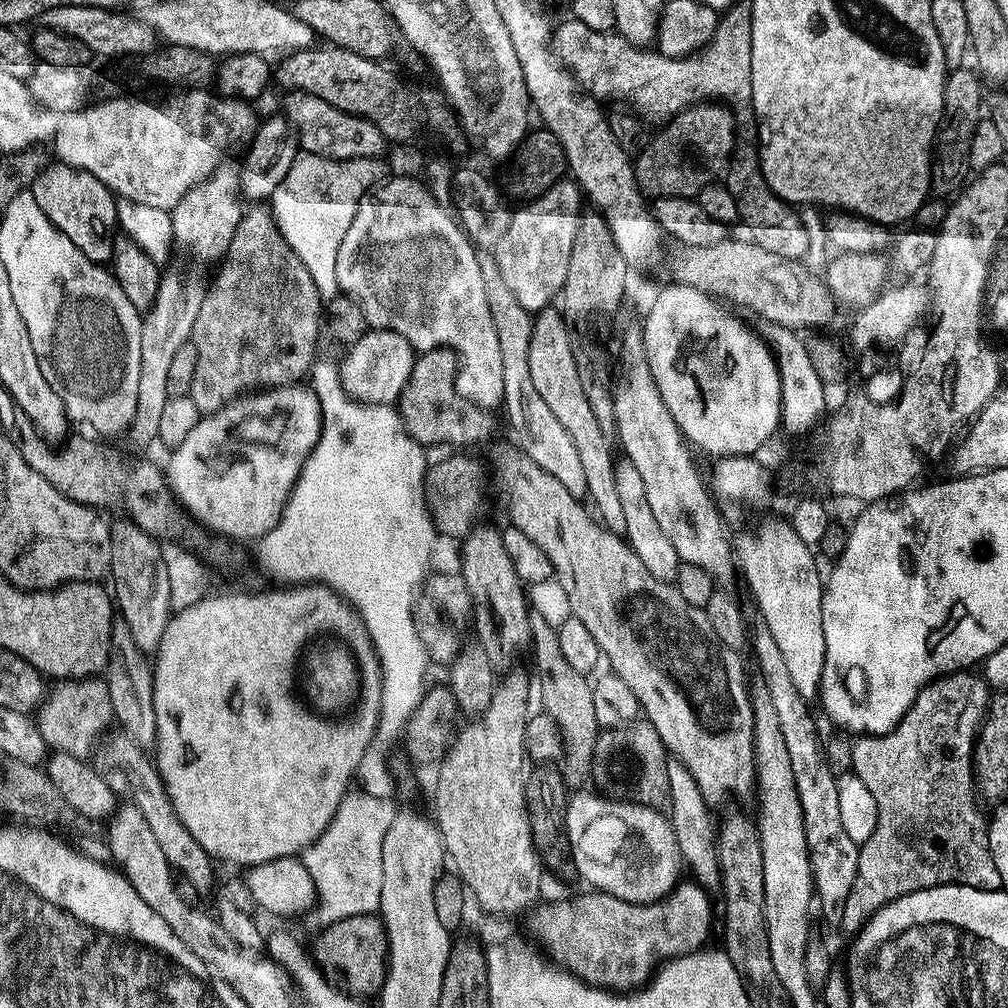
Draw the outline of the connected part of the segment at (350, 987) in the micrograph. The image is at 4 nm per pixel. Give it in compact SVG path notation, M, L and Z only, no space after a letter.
M379 915L355 916L342 918L342 922L334 922L319 929L316 941L310 944L310 955L317 968L343 991L357 997L375 997L379 993L384 980L388 977L388 935L384 929L384 921Z

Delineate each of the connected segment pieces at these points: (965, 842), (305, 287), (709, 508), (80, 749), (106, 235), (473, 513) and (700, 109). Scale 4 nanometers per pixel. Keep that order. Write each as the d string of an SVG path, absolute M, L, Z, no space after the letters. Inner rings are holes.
M961 670L933 680L916 695L915 704L910 706L910 710L900 719L894 730L890 730L881 736L860 736L853 743L851 771L862 782L862 786L866 786L866 790L870 790L870 794L874 794L874 802L878 806L878 822L874 834L870 834L866 843L859 845L857 877L854 878L853 889L850 890L849 897L846 898L846 908L843 911L841 922L841 929L844 932L848 931L849 934L859 932L880 908L918 890L937 888L943 884L965 884L971 888L981 888L987 892L994 892L1000 888L998 866L994 866L994 858L990 854L990 846L988 845L988 820L986 816L980 813L979 806L981 807L981 805L978 803L976 780L972 777L972 746L976 743L976 733L980 731L980 726L984 723L984 714L988 711L990 699L990 689L983 675L976 673L975 676L974 673L975 671L972 670Z
M252 206L252 208L241 215L238 222L238 230L234 230L234 238L230 238L230 246L228 253L224 255L223 260L219 261L218 267L215 269L216 277L213 278L212 284L210 280L209 288L205 294L204 301L198 318L195 319L194 328L191 337L191 344L194 350L198 350L198 367L194 370L194 382L192 383L192 391L190 393L194 406L198 406L201 414L211 414L218 412L240 399L245 394L251 394L257 390L271 390L273 388L286 388L295 385L297 382L309 375L312 371L313 364L318 359L316 353L316 319L322 316L322 301L318 290L314 286L314 282L310 278L310 274L306 270L306 266L298 258L298 254L294 254L294 250L280 237L280 231L276 228L276 221L272 219L272 213L267 207Z
M632 328L620 344L620 382L614 388L615 435L620 436L623 455L634 462L646 486L646 498L662 534L674 542L681 564L693 564L717 581L734 576L734 544L724 533L724 524L716 513L713 495L700 481L700 472L692 461L693 453L686 443L680 427L674 422L666 402L662 402L658 386L650 374L646 358L644 333Z
M107 679L62 680L53 685L35 717L36 724L42 730L42 738L48 743L52 752L88 760L91 752L97 751L102 737L109 731L107 728L113 727L114 724Z
M52 162L49 168L41 167L37 171L30 191L34 202L42 206L42 214L46 214L46 218L50 218L50 222L62 230L62 234L66 234L66 238L70 238L70 242L86 254L86 258L95 260L101 266L111 261L114 237L118 232L117 197L101 180L89 172L71 168L69 164Z
M452 456L449 460L438 461L433 468L431 465L425 471L424 498L441 537L464 538L477 527L476 519L484 508L484 476L486 480L485 465L483 468L472 456Z
M695 102L672 116L663 127L634 160L641 193L648 198L699 197L733 159L738 121L732 109L719 102Z

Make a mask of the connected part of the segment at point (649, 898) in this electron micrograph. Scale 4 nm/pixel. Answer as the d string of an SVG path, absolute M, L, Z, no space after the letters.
M577 791L576 797L567 801L564 813L564 826L568 830L572 861L576 863L579 879L592 884L588 886L593 889L608 892L637 906L663 900L676 887L681 879L680 868L682 870L680 847L676 845L671 823L652 808L643 808L631 802L617 802L603 794L588 791Z

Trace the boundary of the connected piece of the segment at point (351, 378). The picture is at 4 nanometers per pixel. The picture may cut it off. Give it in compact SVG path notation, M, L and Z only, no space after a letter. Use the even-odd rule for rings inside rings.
M369 330L358 342L354 342L344 356L344 361L339 361L340 381L344 387L344 393L362 404L386 404L395 405L400 399L402 390L410 378L410 370L414 366L417 353L413 350L404 338L396 332L381 332L379 330Z

